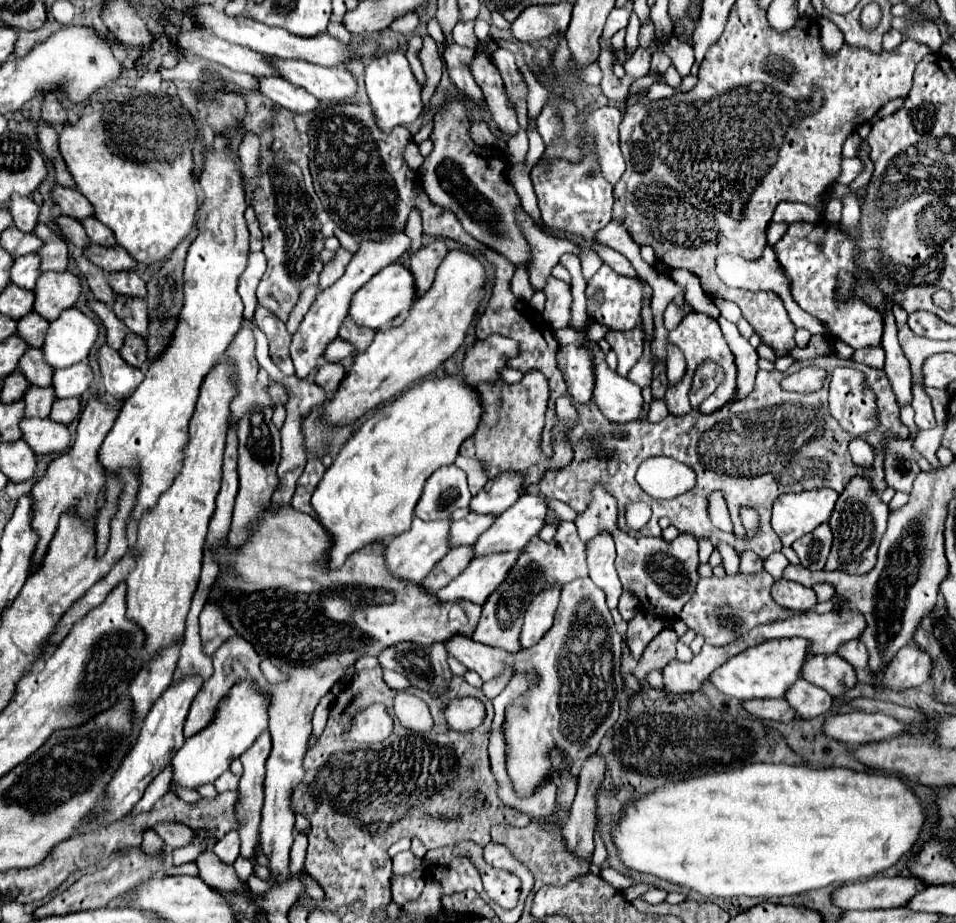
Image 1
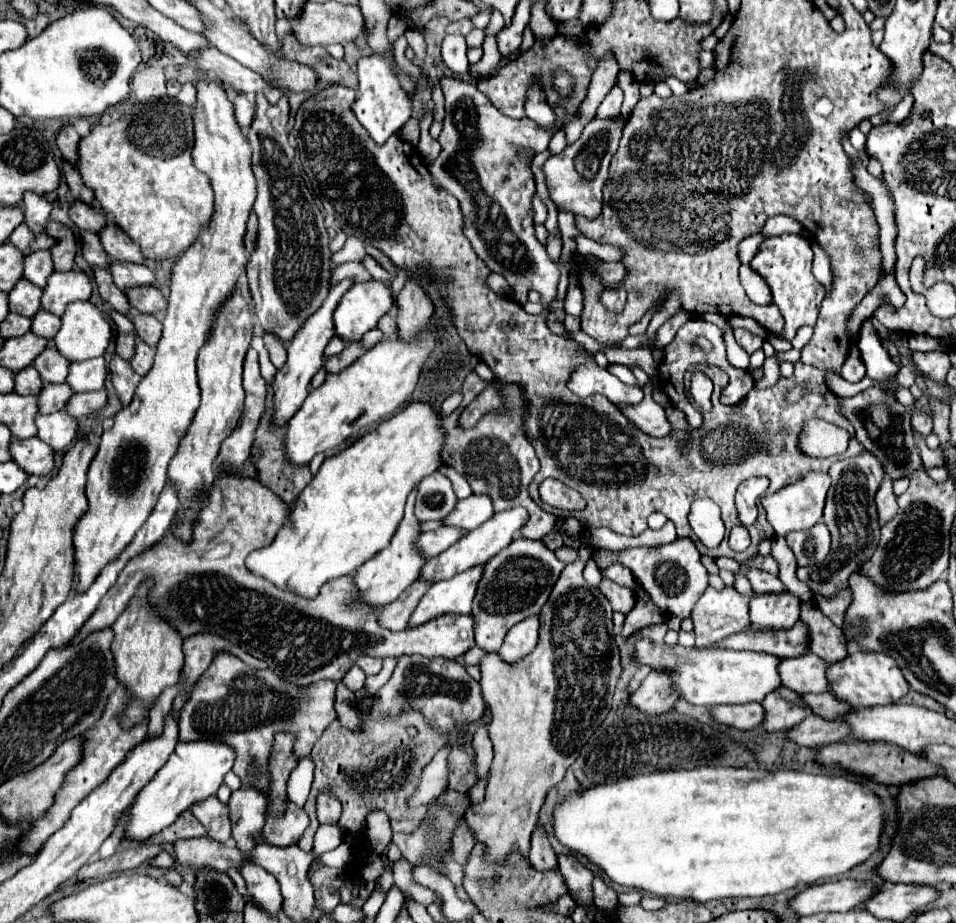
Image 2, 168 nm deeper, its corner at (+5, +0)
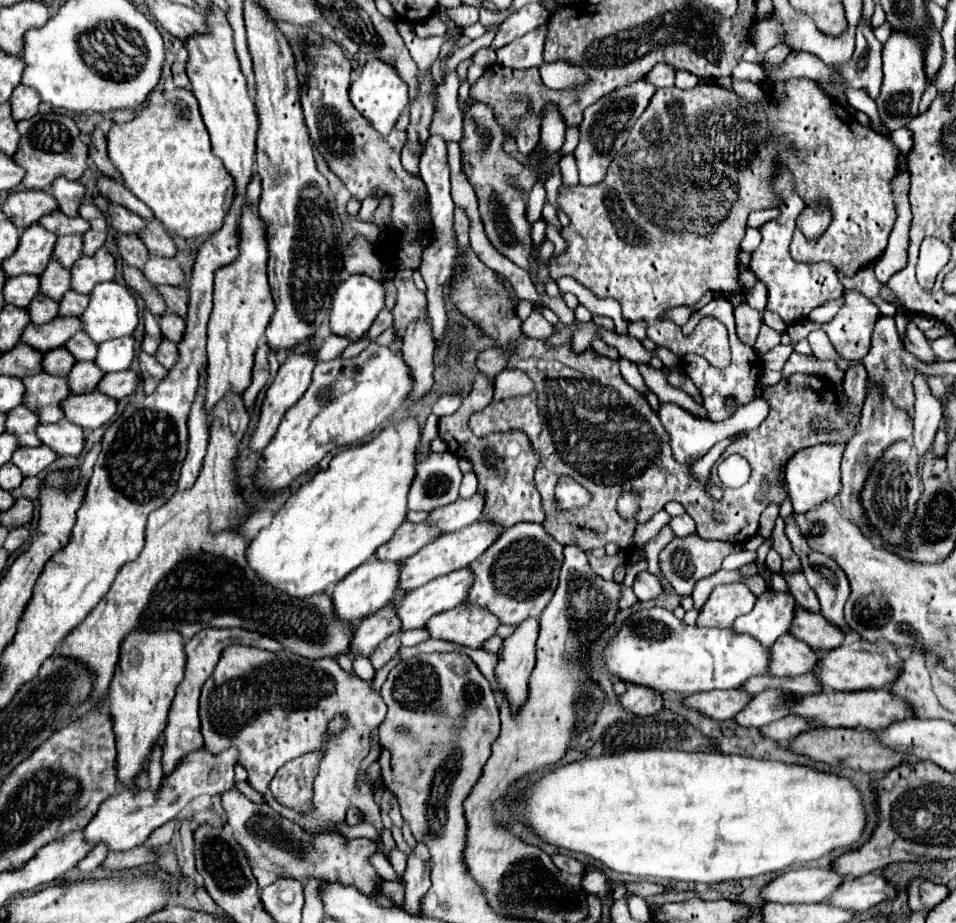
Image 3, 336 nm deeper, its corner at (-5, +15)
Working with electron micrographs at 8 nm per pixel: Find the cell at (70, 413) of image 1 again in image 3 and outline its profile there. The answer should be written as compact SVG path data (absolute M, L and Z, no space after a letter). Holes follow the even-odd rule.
M122 370L122 372L106 374L104 380L98 384L98 390L116 400L122 400L136 390L138 382L140 382L140 376L134 370Z

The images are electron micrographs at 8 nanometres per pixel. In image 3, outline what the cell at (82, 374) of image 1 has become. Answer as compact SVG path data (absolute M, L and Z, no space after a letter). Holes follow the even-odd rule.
M122 336L116 340L108 340L98 346L96 364L104 372L118 372L128 370L136 356L136 340L134 336Z

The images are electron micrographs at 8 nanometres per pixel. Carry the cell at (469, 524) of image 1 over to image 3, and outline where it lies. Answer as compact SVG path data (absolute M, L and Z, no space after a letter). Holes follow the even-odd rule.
M424 522L420 524L402 524L396 534L392 536L392 540L388 544L382 544L376 550L376 558L380 560L404 560L412 554L416 554L424 544L428 544L428 540L434 540L434 536L440 536L440 532L432 532L432 528L428 528Z

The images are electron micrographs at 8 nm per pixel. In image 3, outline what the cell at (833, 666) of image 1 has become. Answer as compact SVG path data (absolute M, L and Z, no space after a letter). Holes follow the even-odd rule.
M788 634L780 636L780 640L768 648L768 654L768 674L772 676L798 676L812 672L812 666L816 668L818 660L808 644L800 644L800 640Z

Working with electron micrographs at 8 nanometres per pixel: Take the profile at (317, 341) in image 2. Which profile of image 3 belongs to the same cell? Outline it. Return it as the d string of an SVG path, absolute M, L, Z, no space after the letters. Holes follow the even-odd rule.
M294 352L288 354L286 362L280 366L280 370L278 370L274 382L268 386L268 390L266 390L266 394L264 394L262 408L260 408L260 420L258 420L256 430L254 430L254 434L252 434L250 442L248 442L248 448L250 448L252 452L264 450L266 444L274 438L276 428L278 428L282 416L286 414L286 410L288 410L290 406L294 406L294 404L302 398L302 392L308 388L310 378L312 378L312 368L314 368L314 366L316 366L314 354L294 354Z

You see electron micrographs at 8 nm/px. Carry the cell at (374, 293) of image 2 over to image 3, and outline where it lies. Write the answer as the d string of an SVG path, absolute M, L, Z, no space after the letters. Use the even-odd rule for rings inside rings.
M350 276L342 282L334 294L332 310L330 310L330 332L348 340L360 340L368 328L372 326L378 312L384 308L384 286L368 276Z

